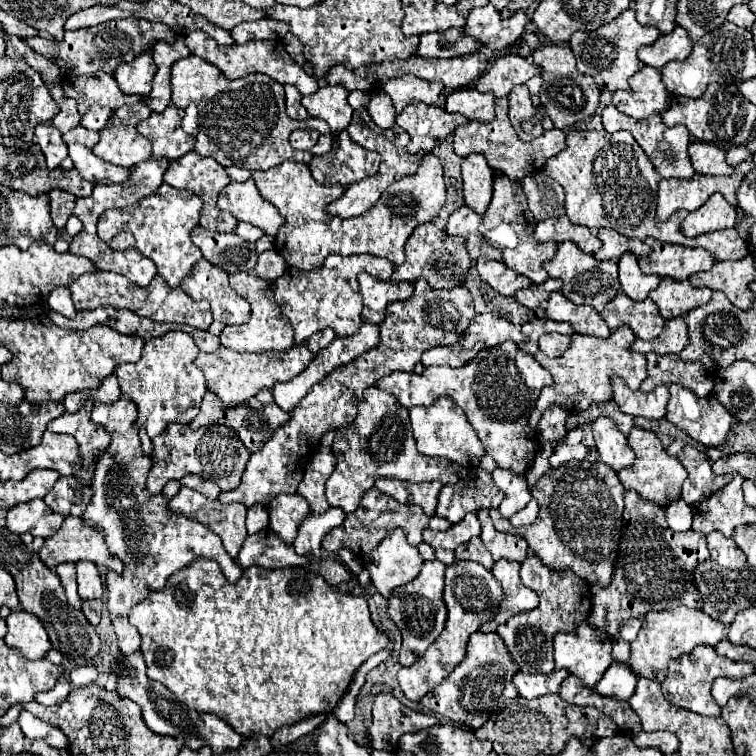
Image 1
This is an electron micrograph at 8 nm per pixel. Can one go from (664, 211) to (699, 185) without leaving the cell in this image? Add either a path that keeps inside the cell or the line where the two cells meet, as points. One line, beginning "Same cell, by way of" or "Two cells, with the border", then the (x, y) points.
Same cell, by way of (678, 194)

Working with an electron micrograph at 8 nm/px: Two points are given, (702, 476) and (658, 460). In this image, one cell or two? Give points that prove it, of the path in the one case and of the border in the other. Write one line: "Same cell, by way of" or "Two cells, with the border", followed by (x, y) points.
Two cells, with the border (666, 449), (671, 457), (679, 460), (679, 463), (683, 465), (688, 473), (688, 477), (682, 486), (682, 492), (680, 492), (680, 498)

